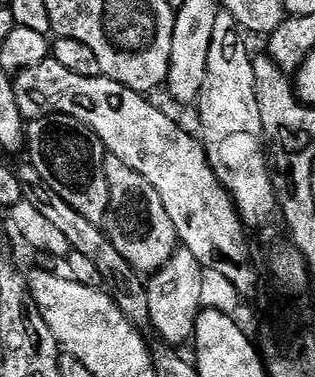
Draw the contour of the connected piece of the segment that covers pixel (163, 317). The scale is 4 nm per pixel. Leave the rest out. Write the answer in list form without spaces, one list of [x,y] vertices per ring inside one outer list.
[[[182,249],[160,271],[154,272],[146,280],[147,318],[154,327],[154,334],[170,345],[178,345],[192,338],[195,333],[195,322],[203,307],[201,301],[201,273],[203,266],[193,257],[193,253]]]

